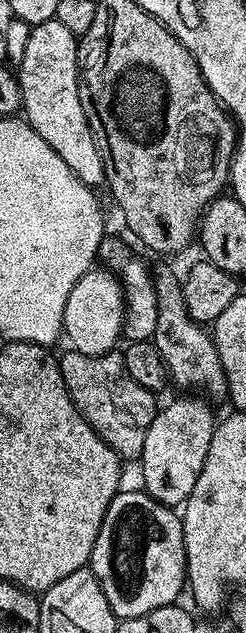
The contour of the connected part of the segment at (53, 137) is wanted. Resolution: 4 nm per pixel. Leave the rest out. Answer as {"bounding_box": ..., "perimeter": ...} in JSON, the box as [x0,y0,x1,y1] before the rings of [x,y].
{"bounding_box":[17,20,107,189],"perimeter":[[[50,20],[41,22],[32,27],[29,34],[29,42],[25,46],[25,54],[21,62],[17,65],[17,75],[19,78],[19,89],[21,90],[22,115],[53,150],[57,150],[57,155],[77,174],[77,178],[88,188],[98,189],[98,184],[102,185],[107,179],[107,168],[103,165],[103,157],[99,148],[95,145],[95,135],[91,132],[89,122],[85,118],[85,110],[81,106],[79,97],[79,42],[76,36],[72,34],[61,22]]]}

